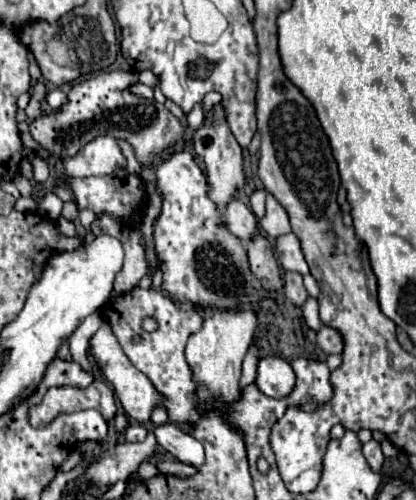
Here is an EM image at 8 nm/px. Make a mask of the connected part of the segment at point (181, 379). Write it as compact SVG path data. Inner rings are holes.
M140 286L132 288L130 292L124 292L120 296L114 296L102 308L102 314L110 322L112 334L122 344L130 362L140 372L144 372L150 378L150 382L156 386L158 394L162 396L158 406L166 408L170 420L176 424L186 424L186 422L196 424L204 412L198 408L198 394L196 394L198 384L186 362L185 346L188 337L202 327L202 316L196 310L180 310L172 302L172 298L168 294L164 294L162 290L154 290L154 288L144 290ZM144 318L154 318L158 328L154 332L150 332L150 336L142 334L148 338L142 344L132 344L132 336L140 332Z

